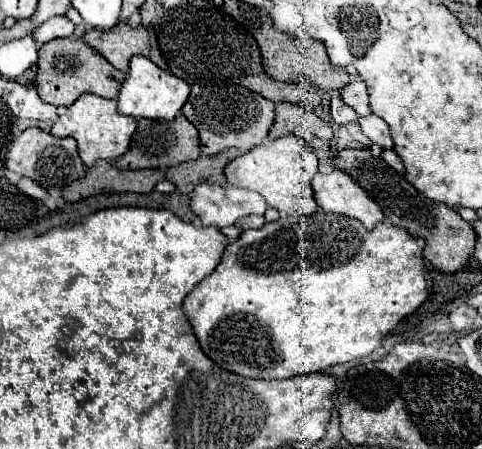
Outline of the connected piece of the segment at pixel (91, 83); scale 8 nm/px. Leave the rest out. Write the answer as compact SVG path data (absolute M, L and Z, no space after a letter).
M76 37L52 39L38 49L38 73L34 79L34 87L38 95L50 105L68 107L84 93L116 99L122 81L124 81L124 73L112 67L104 57L98 55L98 51L94 51L82 39Z

